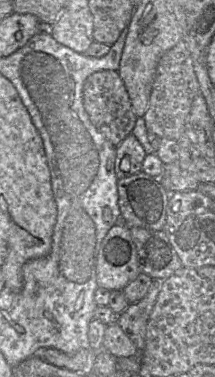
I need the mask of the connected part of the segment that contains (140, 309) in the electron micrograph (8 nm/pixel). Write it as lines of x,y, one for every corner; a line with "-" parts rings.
152,279
152,283
145,297
136,303
130,304
128,308
119,315
117,324
139,352
144,349
147,321
163,281
164,280
160,279

